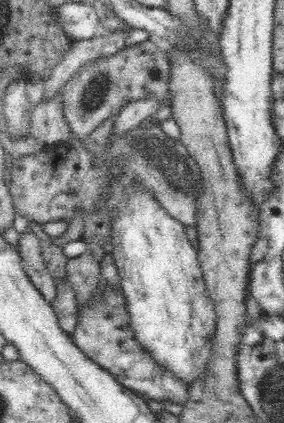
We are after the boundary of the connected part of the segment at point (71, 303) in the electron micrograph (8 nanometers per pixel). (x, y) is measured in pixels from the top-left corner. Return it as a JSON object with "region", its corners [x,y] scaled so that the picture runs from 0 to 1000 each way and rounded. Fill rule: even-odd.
{"region":[[[232,660],[197,664],[197,702],[180,723],[222,785],[254,794],[278,766],[278,716],[268,690]]]}

